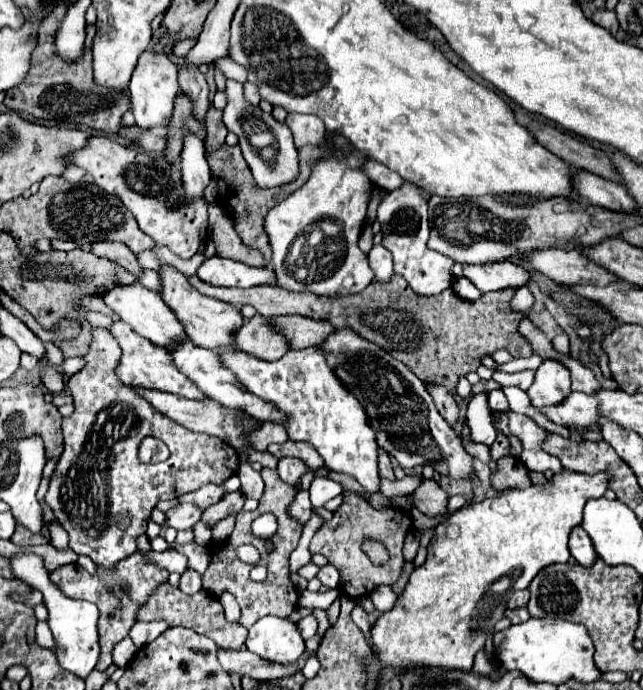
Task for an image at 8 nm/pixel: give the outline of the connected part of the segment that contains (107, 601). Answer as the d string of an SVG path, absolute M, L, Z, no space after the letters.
M136 551L134 555L118 561L118 565L114 569L96 567L96 575L90 575L78 563L68 563L68 565L62 565L56 571L52 571L50 577L52 577L54 583L58 583L58 587L66 595L80 595L80 599L86 599L86 601L92 601L92 603L98 605L98 609L100 609L98 633L100 633L100 649L102 649L102 657L98 661L98 669L106 671L114 663L112 661L114 645L118 641L122 641L124 637L128 637L128 631L136 623L138 609L148 601L148 597L162 583L168 581L168 571L164 571L164 569L160 569L156 565L146 563L142 553Z

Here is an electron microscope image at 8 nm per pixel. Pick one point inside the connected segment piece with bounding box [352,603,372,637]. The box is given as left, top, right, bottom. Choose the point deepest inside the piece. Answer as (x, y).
(359, 616)

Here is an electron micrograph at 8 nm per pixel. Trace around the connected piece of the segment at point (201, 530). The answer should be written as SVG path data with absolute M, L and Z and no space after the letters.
M199 521L193 526L194 531L194 541L202 546L207 545L212 539L211 529L206 525L206 523L202 523Z

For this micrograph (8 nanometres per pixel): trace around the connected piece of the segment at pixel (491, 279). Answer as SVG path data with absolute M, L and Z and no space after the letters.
M500 261L486 265L464 265L464 277L468 277L482 293L500 291L506 287L520 287L528 281L528 271L516 263Z

